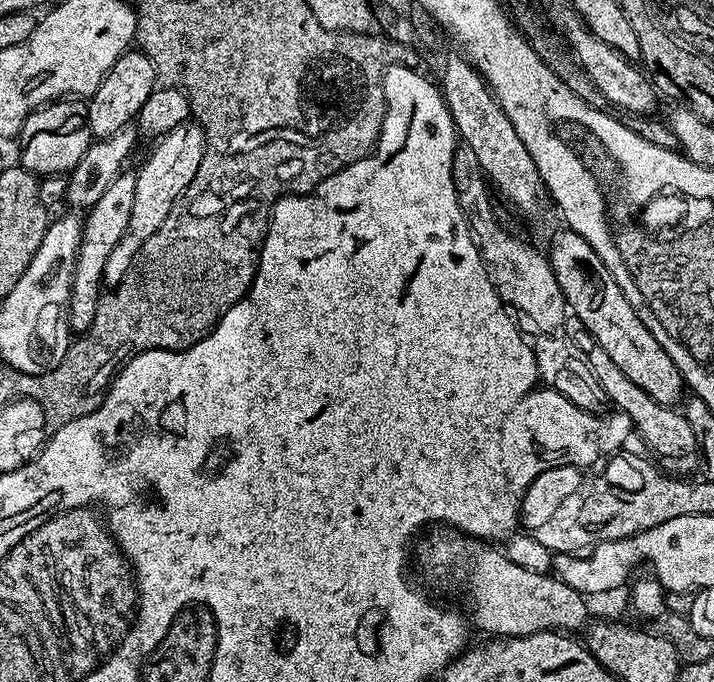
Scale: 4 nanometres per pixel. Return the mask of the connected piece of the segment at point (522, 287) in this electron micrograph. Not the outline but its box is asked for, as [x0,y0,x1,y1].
[452,143,606,413]

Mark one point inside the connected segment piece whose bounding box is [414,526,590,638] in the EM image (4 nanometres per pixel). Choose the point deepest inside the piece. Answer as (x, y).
(508, 600)

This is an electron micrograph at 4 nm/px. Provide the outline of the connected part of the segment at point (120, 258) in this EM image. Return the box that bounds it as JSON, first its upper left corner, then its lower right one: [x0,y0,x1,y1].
[104,122,206,286]

